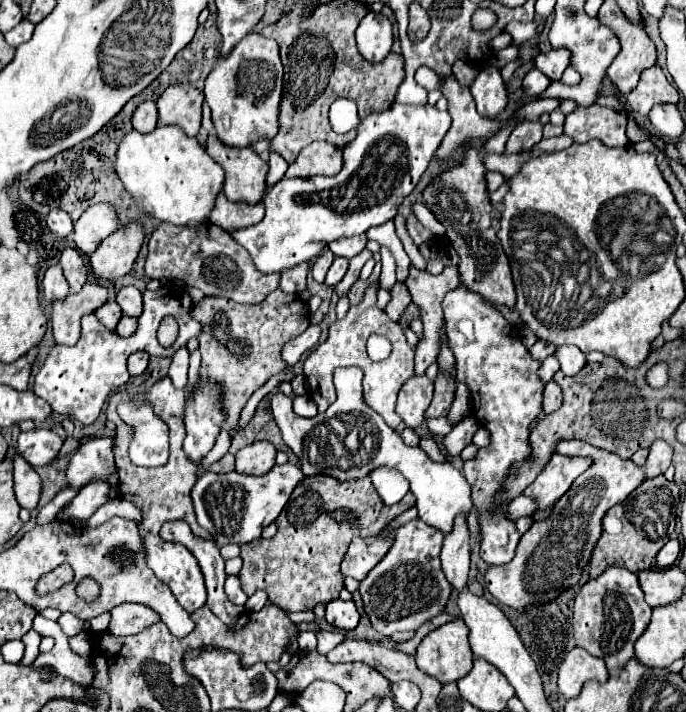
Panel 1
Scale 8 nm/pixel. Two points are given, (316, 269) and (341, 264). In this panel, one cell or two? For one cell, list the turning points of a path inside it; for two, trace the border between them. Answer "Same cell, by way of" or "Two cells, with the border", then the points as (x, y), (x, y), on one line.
Two cells, with the border (324, 283), (328, 270), (331, 268), (331, 265), (333, 264), (333, 261), (335, 260), (336, 256)

